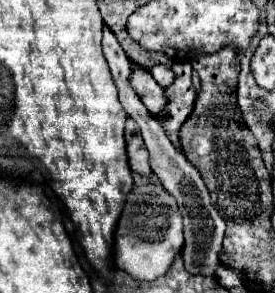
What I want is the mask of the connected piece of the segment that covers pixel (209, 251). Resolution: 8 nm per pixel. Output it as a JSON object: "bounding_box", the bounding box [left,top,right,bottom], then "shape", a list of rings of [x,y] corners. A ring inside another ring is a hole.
{"bounding_box":[103,26,225,276],"shape":[[[107,26],[103,30],[103,54],[105,54],[105,60],[109,64],[113,82],[119,90],[119,100],[121,100],[125,112],[139,124],[141,136],[145,140],[145,148],[149,152],[149,164],[151,164],[153,174],[159,178],[163,188],[167,192],[171,192],[179,202],[179,210],[183,214],[183,226],[185,226],[185,246],[183,246],[185,268],[191,274],[213,276],[215,268],[219,266],[219,252],[221,252],[221,242],[223,242],[223,234],[225,234],[225,220],[213,208],[211,198],[209,198],[209,190],[207,190],[203,178],[199,176],[199,172],[193,168],[191,162],[187,162],[185,154],[169,142],[161,124],[149,114],[149,110],[143,106],[143,102],[139,100],[139,96],[131,88],[131,84],[129,84],[129,74],[131,74],[129,58],[123,52],[123,48],[119,46],[115,34],[111,34],[111,30]]]}

